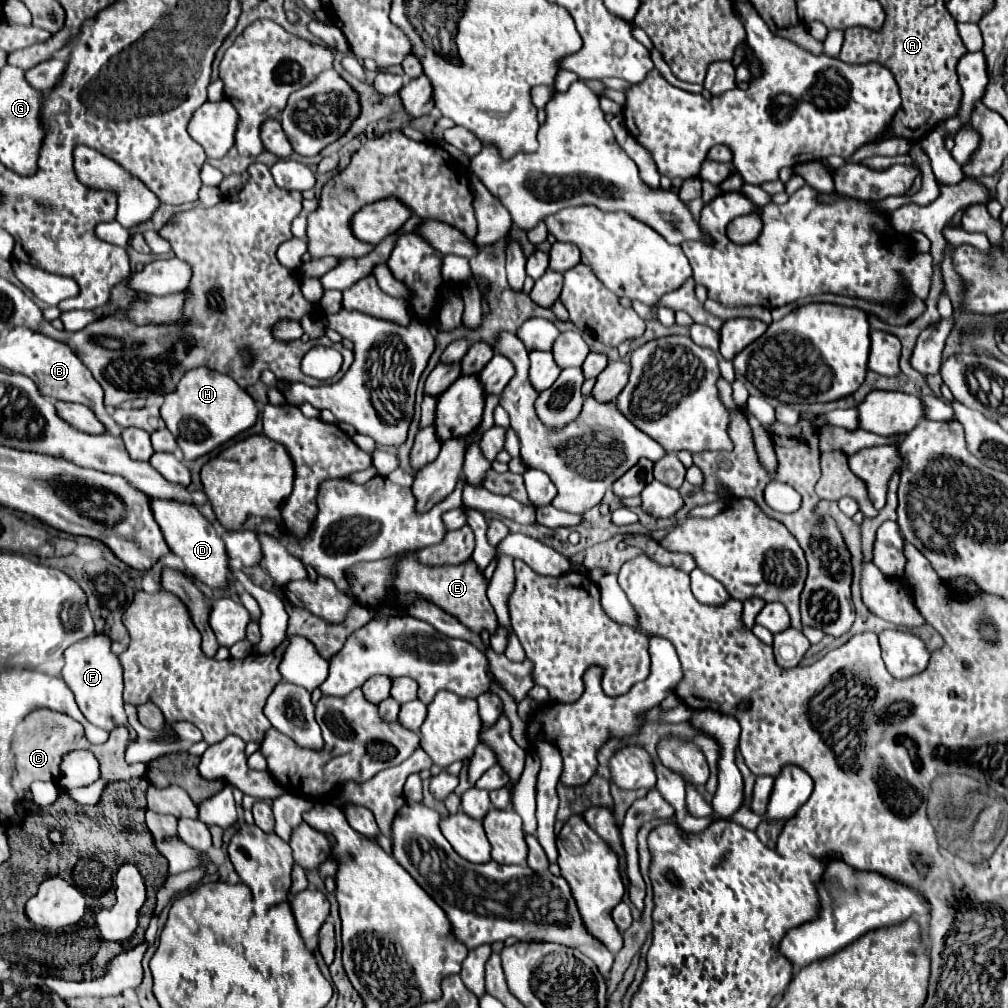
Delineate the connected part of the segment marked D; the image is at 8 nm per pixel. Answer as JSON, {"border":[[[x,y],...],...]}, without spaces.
{"border":[[[153,499],[151,509],[163,531],[163,537],[165,537],[169,549],[177,557],[181,557],[185,569],[195,579],[209,585],[211,589],[225,589],[231,579],[231,565],[229,565],[229,557],[227,557],[223,539],[219,537],[219,533],[211,525],[211,521],[207,517],[203,517],[195,505],[187,505],[187,503]]]}

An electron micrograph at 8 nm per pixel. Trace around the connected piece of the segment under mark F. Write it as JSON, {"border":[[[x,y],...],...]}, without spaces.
{"border":[[[91,633],[87,639],[73,643],[65,651],[63,679],[75,693],[75,701],[87,721],[105,731],[113,731],[119,725],[127,725],[131,737],[137,738],[137,733],[129,725],[123,709],[123,667],[119,663],[119,657],[111,653],[111,639],[105,633]]]}

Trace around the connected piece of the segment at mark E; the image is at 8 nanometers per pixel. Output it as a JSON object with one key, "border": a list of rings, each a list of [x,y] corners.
{"border":[[[407,553],[399,561],[399,573],[395,579],[395,589],[399,593],[415,591],[415,593],[425,595],[431,603],[435,603],[437,607],[455,615],[461,623],[465,623],[469,629],[473,629],[477,633],[481,633],[483,629],[489,629],[489,633],[493,633],[497,627],[495,611],[487,599],[487,585],[489,585],[487,579],[483,577],[483,573],[477,569],[475,561],[471,561],[471,559],[463,565],[429,567],[429,565],[421,565],[417,561],[415,553]]]}

